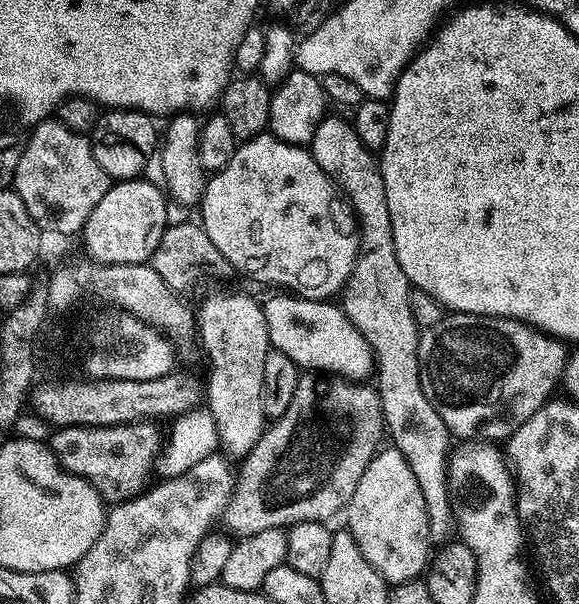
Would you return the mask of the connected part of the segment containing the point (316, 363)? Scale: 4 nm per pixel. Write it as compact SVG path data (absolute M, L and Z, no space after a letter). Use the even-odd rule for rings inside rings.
M276 295L263 302L266 315L266 331L272 348L290 355L294 363L304 371L331 373L347 377L350 381L364 381L373 372L374 358L370 343L350 323L339 304L331 300L311 301L295 295Z

